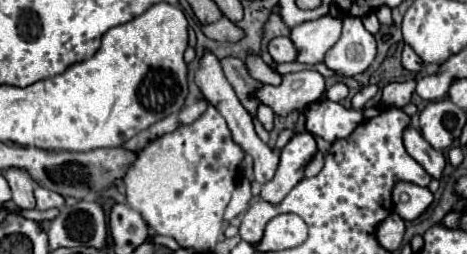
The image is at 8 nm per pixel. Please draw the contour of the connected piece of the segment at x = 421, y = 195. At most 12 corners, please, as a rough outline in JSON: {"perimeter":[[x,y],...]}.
{"perimeter":[[395,183],[393,211],[417,219],[433,201],[427,187]]}

